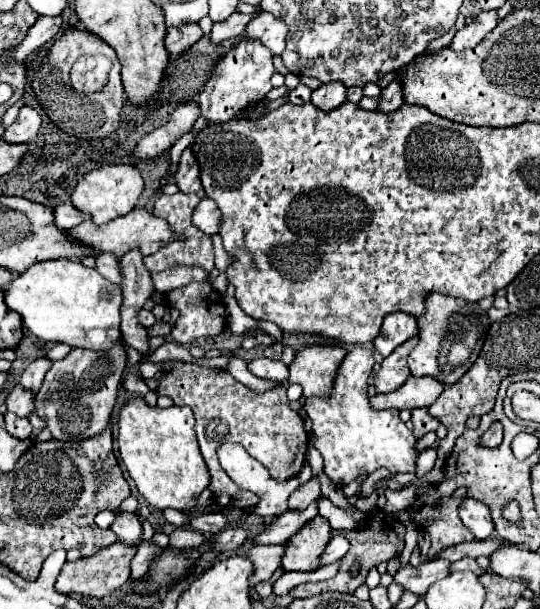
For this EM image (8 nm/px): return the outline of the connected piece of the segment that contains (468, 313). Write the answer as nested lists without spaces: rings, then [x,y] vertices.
[[[429,294],[425,298],[425,314],[419,320],[419,344],[409,354],[411,376],[435,378],[445,386],[455,384],[477,360],[485,334],[489,330],[489,318],[477,302],[465,302],[443,294]]]

